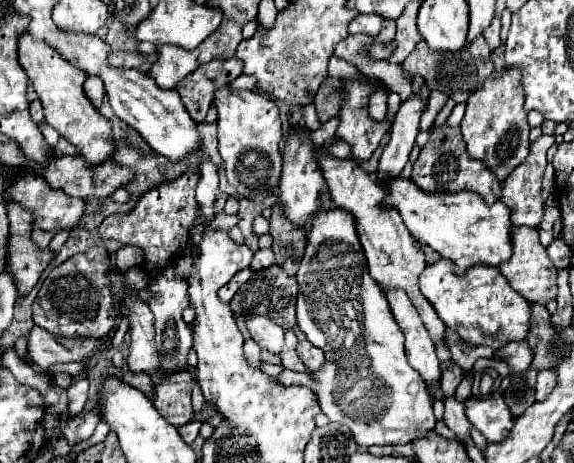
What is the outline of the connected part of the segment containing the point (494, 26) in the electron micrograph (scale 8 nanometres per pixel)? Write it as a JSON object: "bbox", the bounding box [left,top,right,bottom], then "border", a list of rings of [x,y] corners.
{"bbox":[484,17,502,49],"border":[[[494,17],[492,23],[484,29],[484,37],[486,37],[490,49],[496,49],[496,47],[502,43],[502,41],[500,41],[500,19],[498,19],[498,17]]]}

